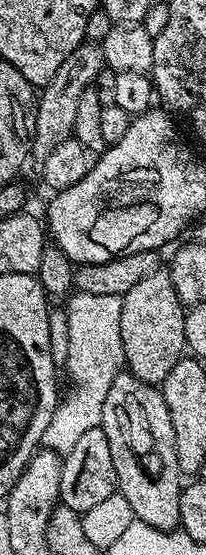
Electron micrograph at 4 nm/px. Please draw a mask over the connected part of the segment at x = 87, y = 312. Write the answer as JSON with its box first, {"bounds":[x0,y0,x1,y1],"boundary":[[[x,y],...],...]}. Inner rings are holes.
{"bounds":[41,292,124,456],"boundary":[[[74,292],[69,295],[66,304],[66,370],[74,387],[54,409],[41,440],[45,449],[63,456],[72,452],[72,447],[84,437],[84,432],[92,432],[92,428],[101,426],[108,388],[112,388],[112,380],[116,380],[124,366],[120,338],[122,299]]]}

